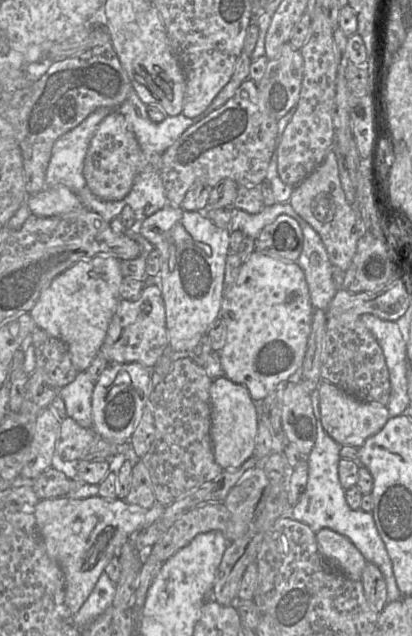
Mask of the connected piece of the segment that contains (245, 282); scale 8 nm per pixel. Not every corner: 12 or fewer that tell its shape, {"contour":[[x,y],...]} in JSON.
{"contour":[[255,250],[224,289],[223,376],[263,401],[300,371],[313,307]]}

